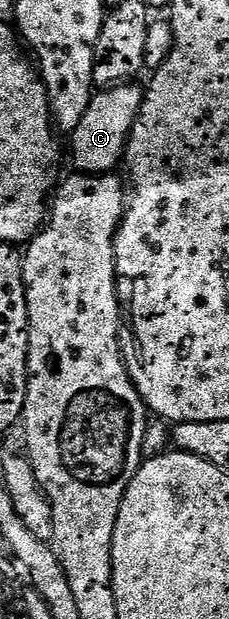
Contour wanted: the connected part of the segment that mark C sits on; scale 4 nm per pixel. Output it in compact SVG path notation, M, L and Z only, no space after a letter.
M133 82L120 83L117 87L99 90L90 96L88 113L80 117L80 125L69 136L68 155L74 158L79 172L84 175L108 175L115 170L114 166L123 162L126 154L126 143L134 128L136 117L142 108L143 88Z

